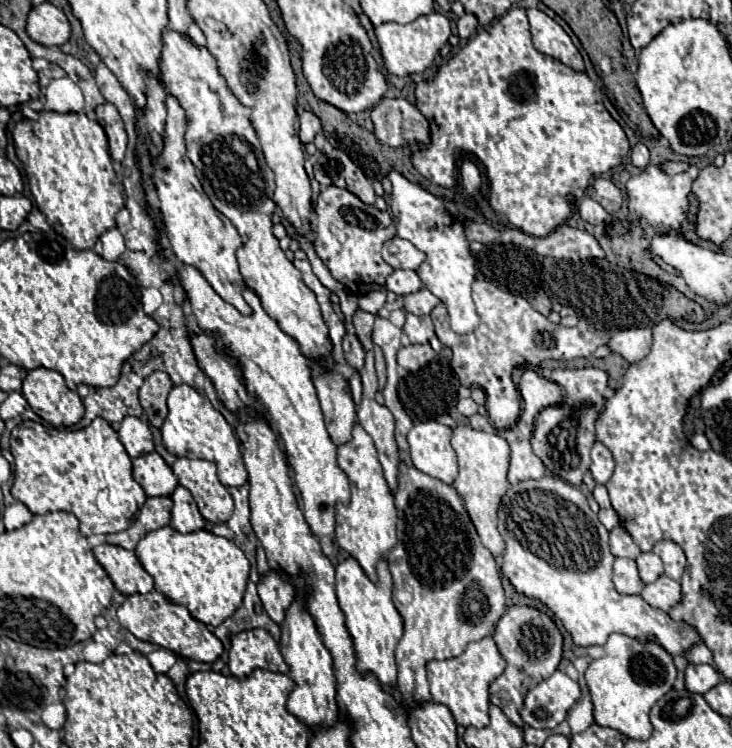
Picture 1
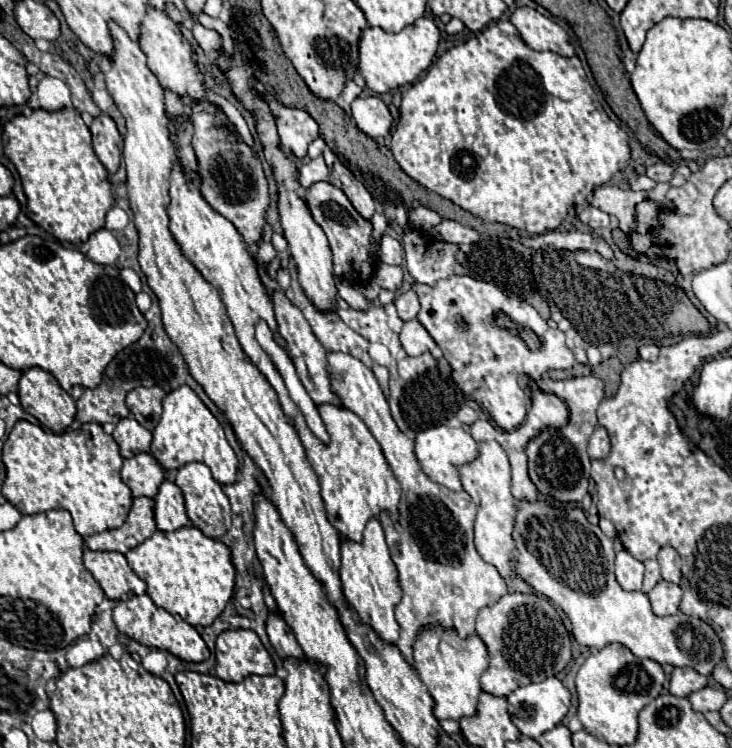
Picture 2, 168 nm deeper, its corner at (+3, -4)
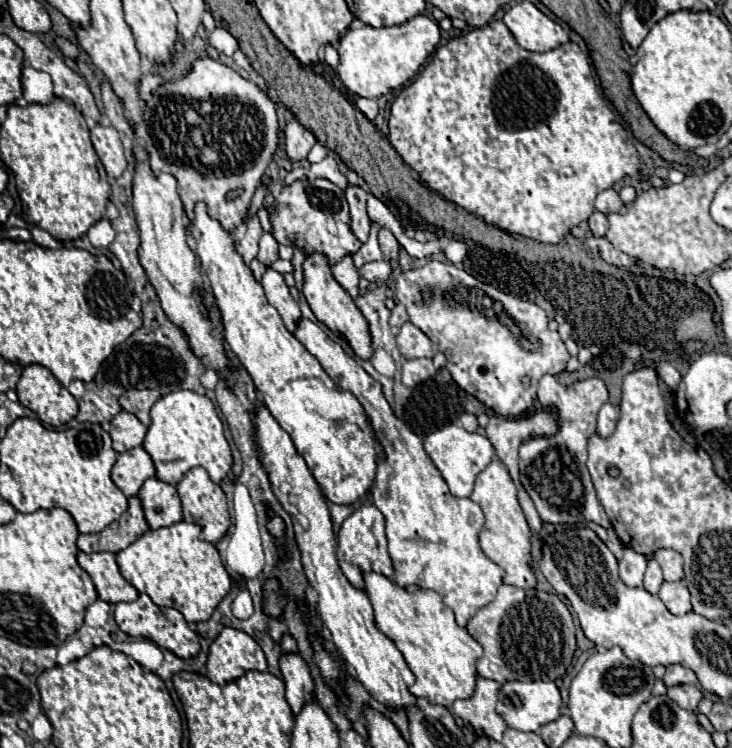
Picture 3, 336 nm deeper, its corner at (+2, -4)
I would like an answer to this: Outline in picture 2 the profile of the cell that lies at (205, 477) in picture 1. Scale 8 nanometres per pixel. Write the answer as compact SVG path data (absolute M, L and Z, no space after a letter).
M188 463L188 465L180 467L174 483L184 493L186 513L188 513L192 525L198 527L206 537L216 539L216 537L224 535L230 529L230 503L228 503L228 497L224 495L222 485L212 479L212 473L208 471L208 467L204 463Z

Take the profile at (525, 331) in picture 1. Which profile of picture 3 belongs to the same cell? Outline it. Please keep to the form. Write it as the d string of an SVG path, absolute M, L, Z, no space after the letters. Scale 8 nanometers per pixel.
M431 261L425 267L405 271L397 277L395 291L397 299L407 307L409 321L417 325L447 357L447 369L455 383L501 417L519 417L533 409L537 381L543 375L557 375L567 367L571 355L559 333L547 327L547 315L541 307L478 281L453 263Z

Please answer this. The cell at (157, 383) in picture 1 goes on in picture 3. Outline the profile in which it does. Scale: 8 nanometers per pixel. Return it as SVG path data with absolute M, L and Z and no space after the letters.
M131 389L131 391L127 391L127 393L123 393L123 395L119 397L119 405L121 405L125 411L133 413L143 425L149 425L149 423L151 423L149 411L151 411L151 407L153 407L159 399L161 399L161 393L159 393L157 389L143 389L143 391Z

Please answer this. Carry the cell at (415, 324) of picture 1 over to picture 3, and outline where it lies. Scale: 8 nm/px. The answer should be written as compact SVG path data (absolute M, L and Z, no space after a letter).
M409 321L399 329L397 345L399 345L399 351L403 353L403 357L407 357L407 359L435 355L435 349L433 349L433 343L429 341L429 337Z

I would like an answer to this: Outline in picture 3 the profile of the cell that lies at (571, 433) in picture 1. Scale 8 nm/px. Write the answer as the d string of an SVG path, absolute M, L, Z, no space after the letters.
M545 375L539 381L539 403L559 419L559 431L551 437L533 437L525 441L519 449L519 469L521 483L531 495L539 515L549 523L587 523L595 521L603 527L609 527L611 521L605 515L605 509L597 501L589 471L587 471L587 441L595 433L597 413L603 403L609 401L605 383L599 377L583 379L573 385L559 385L555 377Z

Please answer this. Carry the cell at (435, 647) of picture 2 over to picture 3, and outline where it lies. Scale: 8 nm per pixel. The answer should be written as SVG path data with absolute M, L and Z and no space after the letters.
M365 573L365 591L375 609L379 631L397 645L417 677L409 691L415 697L425 697L429 703L445 709L451 709L457 699L469 699L475 691L475 665L483 655L483 647L455 623L453 611L443 605L441 597L435 591L423 591L417 587L401 589L379 573Z

